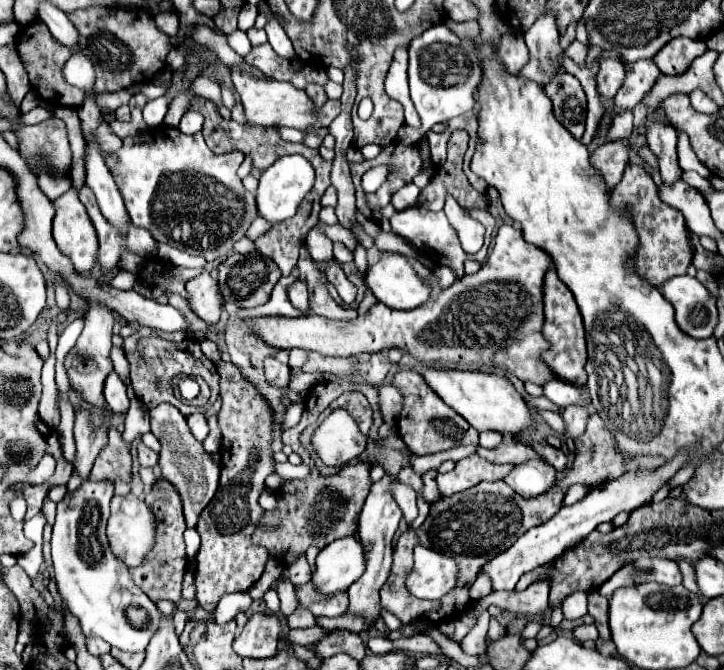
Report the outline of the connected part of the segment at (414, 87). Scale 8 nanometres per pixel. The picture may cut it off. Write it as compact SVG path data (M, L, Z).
M437 24L431 26L429 30L425 30L425 34L421 34L421 38L415 38L409 46L409 90L411 90L411 100L421 116L422 126L420 128L412 128L403 125L397 134L397 141L404 144L416 144L422 136L429 131L437 122L447 122L455 116L461 116L465 112L471 112L477 104L475 100L475 92L483 80L483 66L479 60L479 48L477 42L473 38L459 38L453 30L449 30L445 24Z

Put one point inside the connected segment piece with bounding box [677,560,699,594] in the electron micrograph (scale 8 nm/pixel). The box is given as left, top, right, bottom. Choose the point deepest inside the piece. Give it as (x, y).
(686, 569)

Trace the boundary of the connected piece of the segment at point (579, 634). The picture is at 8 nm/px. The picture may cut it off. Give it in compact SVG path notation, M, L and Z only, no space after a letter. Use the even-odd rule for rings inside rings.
M587 624L577 626L577 628L573 630L573 634L575 634L575 640L577 640L577 642L585 642L585 640L597 640L597 636L599 636L599 632L597 632L595 624L591 624L591 626L587 626Z

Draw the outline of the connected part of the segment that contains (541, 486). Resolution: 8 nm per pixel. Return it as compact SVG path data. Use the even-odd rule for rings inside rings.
M529 460L513 466L513 470L503 480L523 498L533 498L549 490L549 486L553 486L555 474L557 472L553 466L541 460Z

